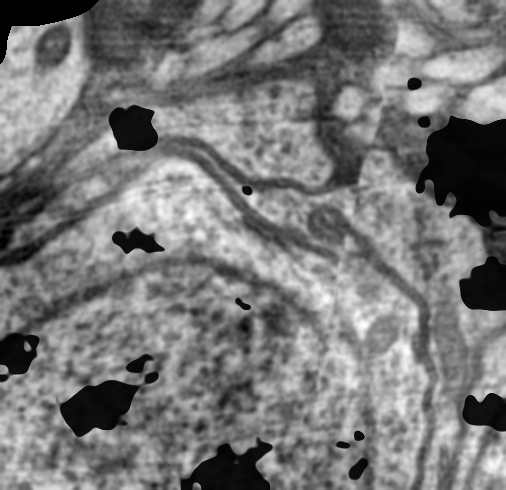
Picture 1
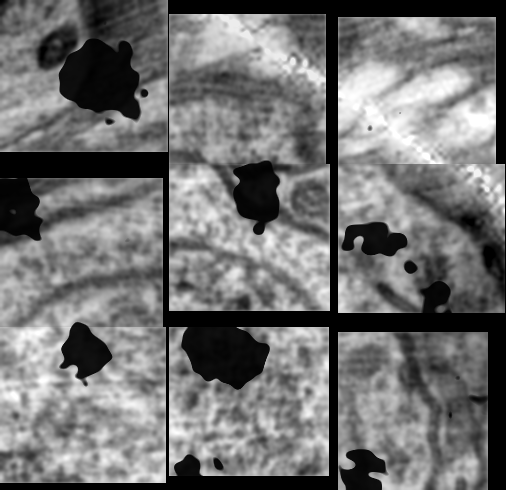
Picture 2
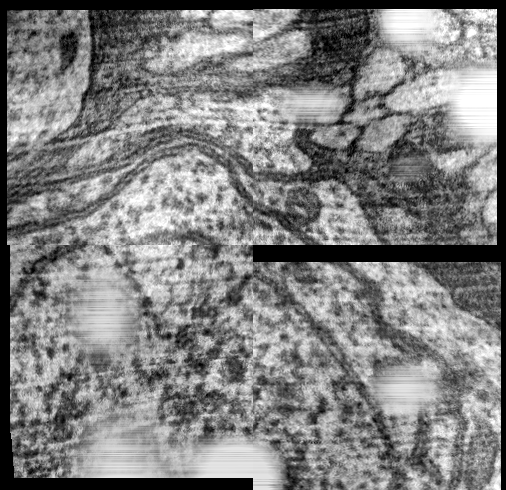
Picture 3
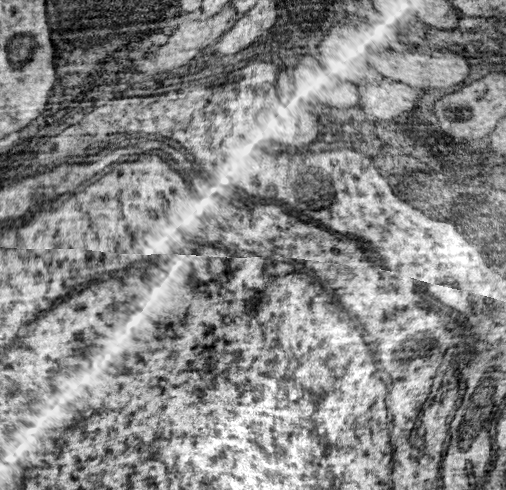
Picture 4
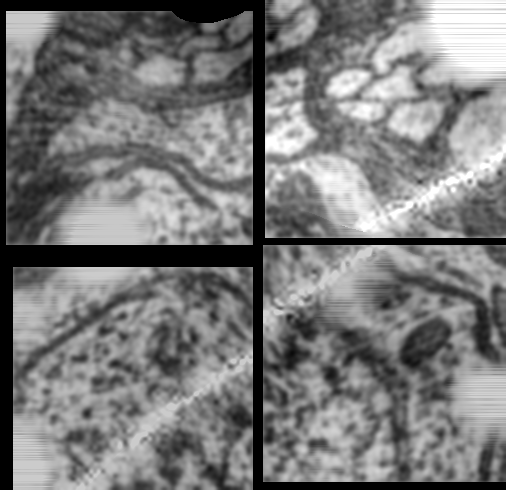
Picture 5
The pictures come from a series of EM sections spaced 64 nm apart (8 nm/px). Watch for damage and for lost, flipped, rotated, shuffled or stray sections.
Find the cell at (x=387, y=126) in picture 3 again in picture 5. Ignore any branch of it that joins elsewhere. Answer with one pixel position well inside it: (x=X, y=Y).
(x=419, y=124)

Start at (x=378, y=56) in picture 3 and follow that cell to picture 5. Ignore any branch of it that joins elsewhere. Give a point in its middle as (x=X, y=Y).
(x=410, y=40)

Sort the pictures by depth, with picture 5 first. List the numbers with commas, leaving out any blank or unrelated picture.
5, 1, 2, 4, 3

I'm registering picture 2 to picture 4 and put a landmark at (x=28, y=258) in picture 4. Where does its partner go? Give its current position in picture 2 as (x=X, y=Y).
(x=26, y=250)

